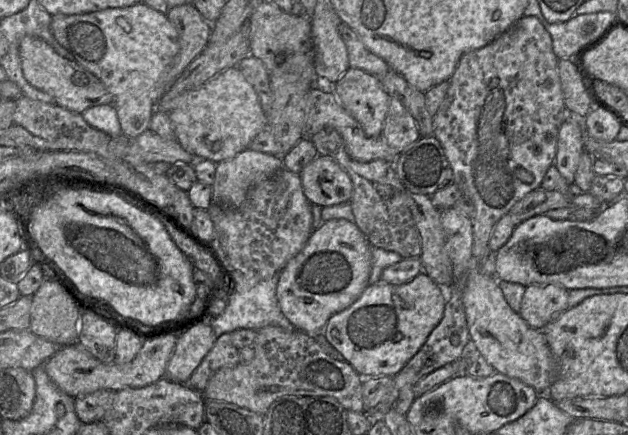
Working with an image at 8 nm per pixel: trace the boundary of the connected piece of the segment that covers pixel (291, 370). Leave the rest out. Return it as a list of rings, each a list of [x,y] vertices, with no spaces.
[[[266,326],[257,330],[257,337],[252,347],[255,356],[250,363],[220,368],[209,379],[203,391],[206,401],[217,400],[235,404],[264,416],[274,401],[287,395],[330,396],[346,410],[366,414],[362,392],[363,378],[346,360],[331,357],[314,337],[299,330],[287,331],[278,326]]]

